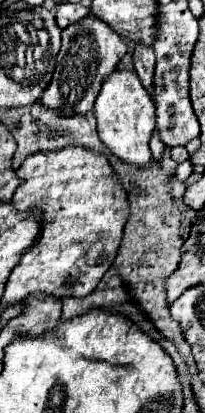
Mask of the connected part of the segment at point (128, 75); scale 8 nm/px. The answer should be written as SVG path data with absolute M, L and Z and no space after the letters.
M115 70L105 78L105 86L101 86L101 92L95 100L95 118L101 142L123 164L133 164L139 168L149 164L149 140L155 130L155 104L133 70Z

